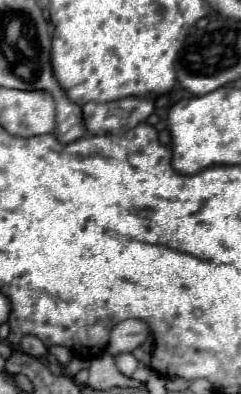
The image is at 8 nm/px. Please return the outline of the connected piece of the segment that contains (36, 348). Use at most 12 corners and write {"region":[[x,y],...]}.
{"region":[[24,335],[20,349],[32,357],[44,357],[48,349],[34,335]]}

